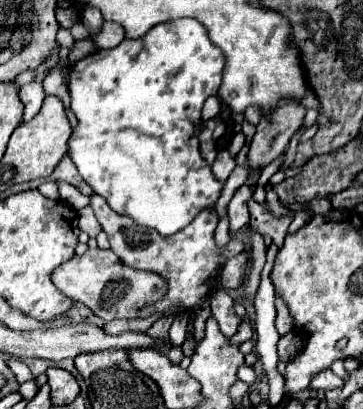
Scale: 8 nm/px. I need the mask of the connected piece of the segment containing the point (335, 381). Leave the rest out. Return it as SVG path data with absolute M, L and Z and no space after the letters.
M324 370L310 382L310 388L316 390L316 392L328 392L328 390L334 390L334 388L342 388L342 384L344 384L344 380L334 376L332 370Z

